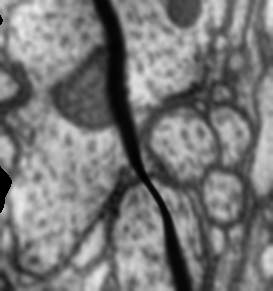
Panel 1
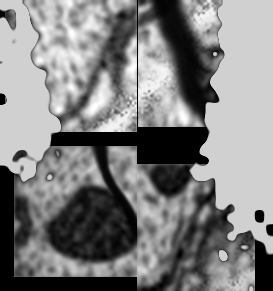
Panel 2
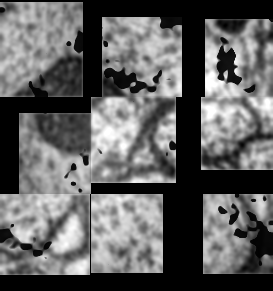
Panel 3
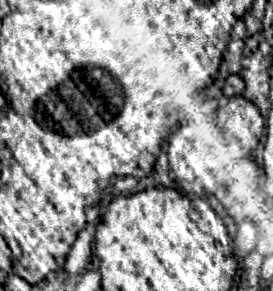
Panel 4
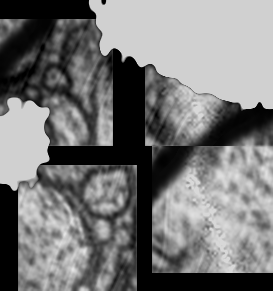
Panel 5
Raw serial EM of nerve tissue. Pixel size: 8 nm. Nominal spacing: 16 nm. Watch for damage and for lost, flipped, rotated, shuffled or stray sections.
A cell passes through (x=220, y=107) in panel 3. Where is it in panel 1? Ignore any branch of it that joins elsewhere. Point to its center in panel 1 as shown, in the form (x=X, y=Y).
(x=184, y=139)

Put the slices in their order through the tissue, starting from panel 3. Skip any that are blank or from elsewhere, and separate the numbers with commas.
3, 1, 2, 5, 4

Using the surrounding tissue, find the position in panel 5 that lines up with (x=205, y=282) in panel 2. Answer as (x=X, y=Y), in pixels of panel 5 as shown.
(x=69, y=83)

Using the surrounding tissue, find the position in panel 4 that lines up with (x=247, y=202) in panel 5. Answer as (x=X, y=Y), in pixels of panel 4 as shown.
(x=124, y=252)

